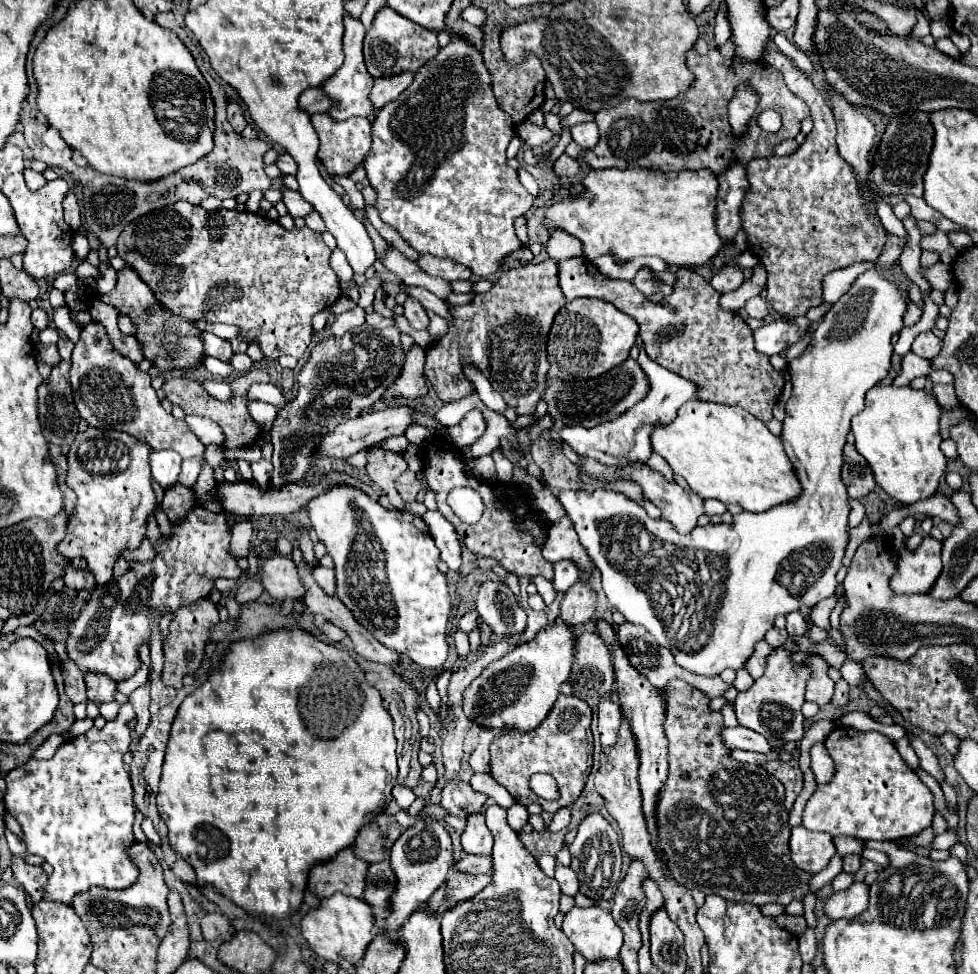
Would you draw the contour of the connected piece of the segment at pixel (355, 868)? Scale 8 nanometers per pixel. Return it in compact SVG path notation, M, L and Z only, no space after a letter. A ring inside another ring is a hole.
M346 848L336 858L316 864L310 870L308 890L320 898L328 898L336 892L362 898L366 888L366 870L370 864L356 858L352 852L352 848Z

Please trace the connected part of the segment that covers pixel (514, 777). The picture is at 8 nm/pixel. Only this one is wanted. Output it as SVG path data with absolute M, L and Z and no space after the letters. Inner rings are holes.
M560 694L554 702L548 716L542 720L540 726L534 730L520 734L520 732L502 732L496 734L494 742L490 744L490 774L492 778L502 784L520 804L540 804L546 812L558 812L560 808L570 806L582 792L586 778L592 768L592 710L590 706L576 698ZM536 772L552 774L558 782L558 800L544 800L536 796L530 788L530 776Z

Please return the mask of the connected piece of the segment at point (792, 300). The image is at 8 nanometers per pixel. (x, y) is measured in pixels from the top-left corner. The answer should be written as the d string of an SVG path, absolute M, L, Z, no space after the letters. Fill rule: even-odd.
M766 48L762 60L778 68L786 86L808 104L814 128L794 154L748 162L750 186L740 214L742 230L748 238L748 250L766 268L766 300L778 314L802 316L808 308L822 304L822 278L828 272L860 260L874 262L884 248L886 234L884 226L862 208L852 168L838 154L834 114L820 90L782 52Z

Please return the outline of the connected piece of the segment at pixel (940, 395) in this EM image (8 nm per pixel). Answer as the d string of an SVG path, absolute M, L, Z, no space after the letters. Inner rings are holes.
M934 384L932 394L934 394L934 398L938 400L940 406L950 408L950 406L956 406L956 404L958 404L958 398L956 398L956 394L954 394L952 384Z

